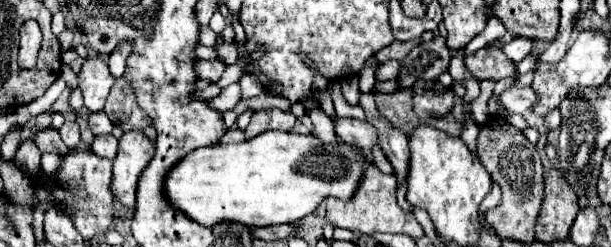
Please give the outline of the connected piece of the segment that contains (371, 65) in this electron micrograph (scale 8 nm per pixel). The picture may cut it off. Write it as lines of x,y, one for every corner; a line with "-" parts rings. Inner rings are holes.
369,58
361,72
359,72
359,88
361,92
371,92
373,84
375,84
375,68
377,68
377,58

